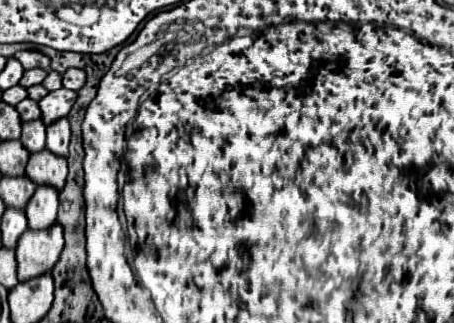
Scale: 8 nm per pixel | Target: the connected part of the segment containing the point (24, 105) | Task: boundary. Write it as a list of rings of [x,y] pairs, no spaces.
[[[24,99],[18,107],[18,113],[22,117],[22,121],[32,121],[32,119],[38,119],[40,117],[40,107],[38,107],[38,101],[32,101],[32,99]]]

